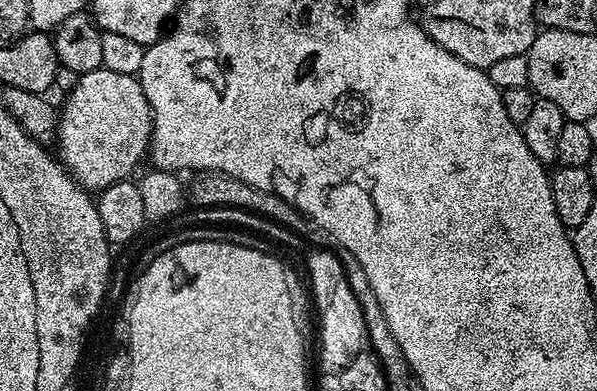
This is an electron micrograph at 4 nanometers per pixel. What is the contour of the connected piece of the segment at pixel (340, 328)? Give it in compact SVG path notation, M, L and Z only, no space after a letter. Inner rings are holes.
M314 248L314 258L304 258L304 262L314 262L314 278L308 282L310 290L318 286L318 295L312 298L313 305L322 302L322 306L316 310L318 326L322 329L320 365L326 370L335 370L367 348L364 312L348 284L346 273L337 253L326 248Z

